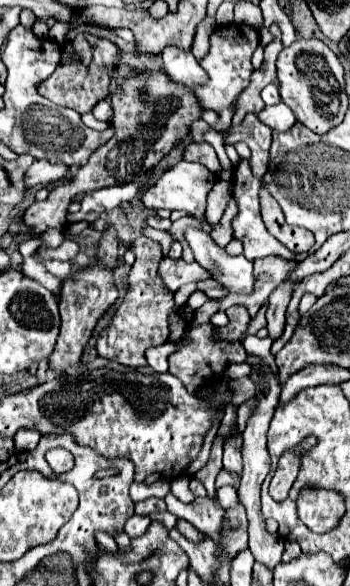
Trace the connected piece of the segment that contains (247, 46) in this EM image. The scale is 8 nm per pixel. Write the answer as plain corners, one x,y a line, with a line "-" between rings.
237,23
223,25
223,27
217,27
211,35
211,49
201,61
201,67
209,75
209,83
205,87
197,89
195,95
203,109
213,109
219,113
219,121
217,121
217,125
213,125
213,129
217,129
217,131
223,131
229,127
231,117
233,117
233,103
235,103
237,95
251,83
251,75
253,75
251,55
255,51
257,43
259,43
259,33
255,29
251,29
249,25
237,25

